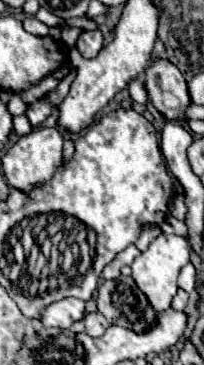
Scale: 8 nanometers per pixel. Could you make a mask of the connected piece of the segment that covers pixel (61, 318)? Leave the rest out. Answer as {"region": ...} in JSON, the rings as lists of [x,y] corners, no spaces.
{"region":[[[68,297],[68,299],[56,301],[56,303],[46,307],[46,311],[42,315],[42,325],[70,329],[70,325],[80,321],[82,317],[84,317],[84,303],[80,299]]]}

